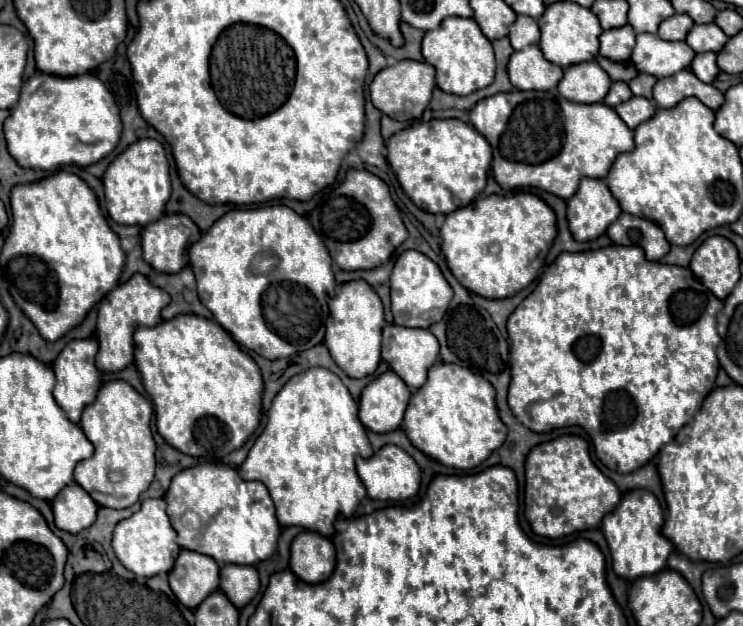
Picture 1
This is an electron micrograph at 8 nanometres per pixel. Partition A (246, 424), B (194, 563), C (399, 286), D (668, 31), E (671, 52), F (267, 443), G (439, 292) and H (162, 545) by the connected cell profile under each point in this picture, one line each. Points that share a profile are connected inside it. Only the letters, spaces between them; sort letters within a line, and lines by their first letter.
A
B
C G
D
E
F
H

